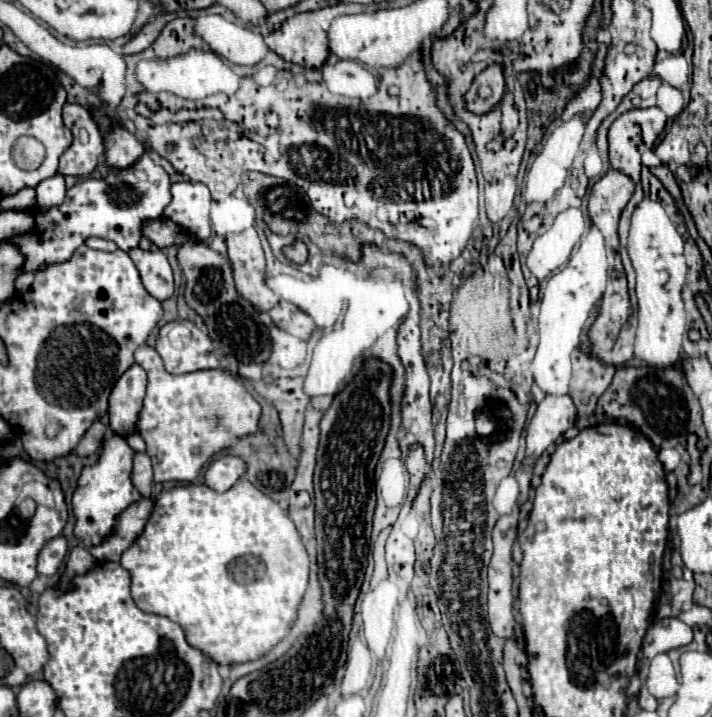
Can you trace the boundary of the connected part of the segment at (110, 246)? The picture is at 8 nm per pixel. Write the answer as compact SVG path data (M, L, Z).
M89 238L86 240L85 244L92 249L107 252L114 252L116 249L114 242L101 238Z

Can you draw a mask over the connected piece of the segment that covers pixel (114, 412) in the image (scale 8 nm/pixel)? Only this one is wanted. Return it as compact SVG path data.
M132 364L116 382L110 394L110 428L120 434L134 434L136 420L140 416L140 408L146 394L146 372Z

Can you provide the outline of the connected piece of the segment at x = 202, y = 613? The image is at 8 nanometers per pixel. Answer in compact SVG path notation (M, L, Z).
M240 478L230 490L226 490L222 494L216 492L216 490L212 490L212 488L208 488L206 484L176 486L172 490L160 492L160 496L154 502L154 510L152 510L152 514L150 514L150 518L148 518L142 534L122 554L120 564L132 576L132 598L134 598L136 606L142 612L166 616L172 622L180 624L184 628L186 640L188 640L188 644L192 644L192 648L198 648L200 652L204 652L204 656L208 656L212 662L216 662L216 664L228 664L228 666L230 664L242 664L242 662L258 660L258 658L266 656L278 642L282 642L288 636L288 632L290 632L290 628L292 628L292 624L296 620L302 596L304 596L306 586L308 586L308 554L306 554L306 550L302 546L302 540L300 540L300 536L298 536L292 520L288 518L288 514L272 498L264 496L260 490L256 490L244 478Z

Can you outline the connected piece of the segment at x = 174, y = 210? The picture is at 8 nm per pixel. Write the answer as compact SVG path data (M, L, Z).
M178 182L172 184L172 200L164 210L164 216L190 236L206 240L210 236L210 208L212 198L204 184Z

